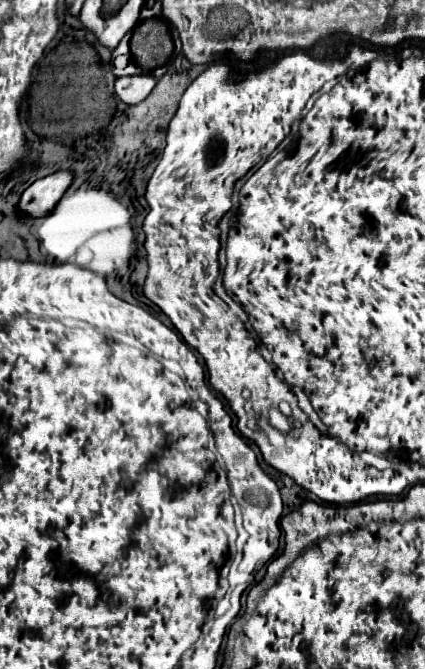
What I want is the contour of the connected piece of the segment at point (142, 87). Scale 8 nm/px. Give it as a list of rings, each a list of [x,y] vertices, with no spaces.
[[[138,73],[134,77],[120,77],[114,81],[114,95],[126,105],[136,105],[150,95],[154,85],[156,85],[156,77],[152,77],[150,73]]]

